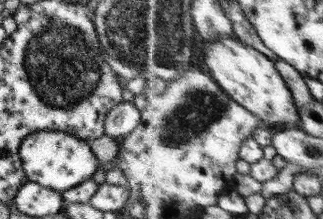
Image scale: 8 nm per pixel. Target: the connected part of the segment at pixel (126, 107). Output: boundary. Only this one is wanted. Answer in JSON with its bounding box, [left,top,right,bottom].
[104,101,141,140]

